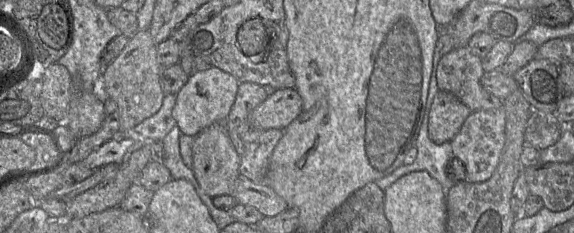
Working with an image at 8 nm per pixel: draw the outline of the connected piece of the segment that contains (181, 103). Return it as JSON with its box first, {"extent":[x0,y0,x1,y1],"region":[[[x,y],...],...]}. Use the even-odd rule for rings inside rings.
{"extent":[172,66,239,136],"region":[[[214,66],[190,76],[176,94],[176,103],[172,110],[172,116],[181,133],[196,136],[206,127],[224,122],[235,101],[238,85],[239,81],[234,76]]]}

